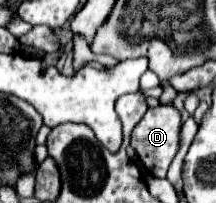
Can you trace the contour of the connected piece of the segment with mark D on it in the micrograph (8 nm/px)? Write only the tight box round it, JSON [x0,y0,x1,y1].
[130,106,181,178]

